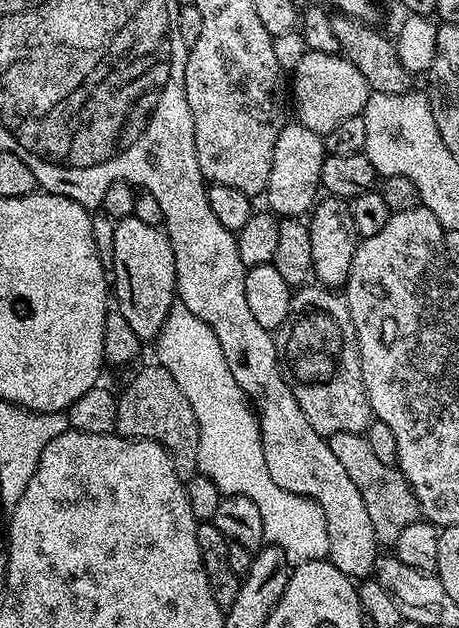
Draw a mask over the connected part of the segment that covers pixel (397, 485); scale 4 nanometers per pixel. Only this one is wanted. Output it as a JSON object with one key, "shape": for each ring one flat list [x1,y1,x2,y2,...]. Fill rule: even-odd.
{"shape":[[333,433,326,436,326,441,329,449,333,449,333,454,337,456,337,461,341,461,345,473,349,473,353,485,357,485,357,490,361,492,361,501,365,501,365,509,373,521,376,543,393,545,406,527,420,522,419,502,411,483,399,472,398,466,390,467,377,458,366,434]]}

